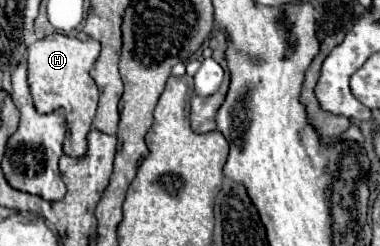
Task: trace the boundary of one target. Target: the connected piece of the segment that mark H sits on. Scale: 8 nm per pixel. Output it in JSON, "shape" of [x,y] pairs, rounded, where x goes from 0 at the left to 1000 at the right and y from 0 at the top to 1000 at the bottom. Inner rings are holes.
{"shape":[[[134,138],[113,163],[97,163],[71,195],[71,317],[95,447],[108,463],[139,455],[155,439],[184,451],[176,480],[176,545],[166,577],[166,618],[176,634],[218,634],[229,610],[229,537],[239,520],[250,439],[255,439],[255,350],[234,309],[239,268],[261,228],[255,163],[203,163],[166,138]]]}

